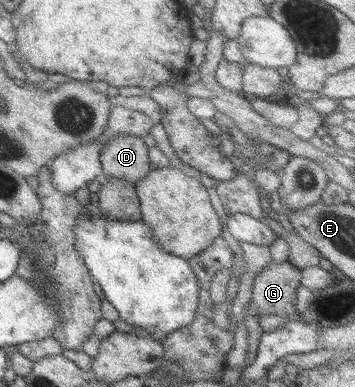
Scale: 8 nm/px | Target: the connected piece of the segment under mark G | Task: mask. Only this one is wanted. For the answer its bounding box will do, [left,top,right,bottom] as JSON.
[248,261,302,321]

